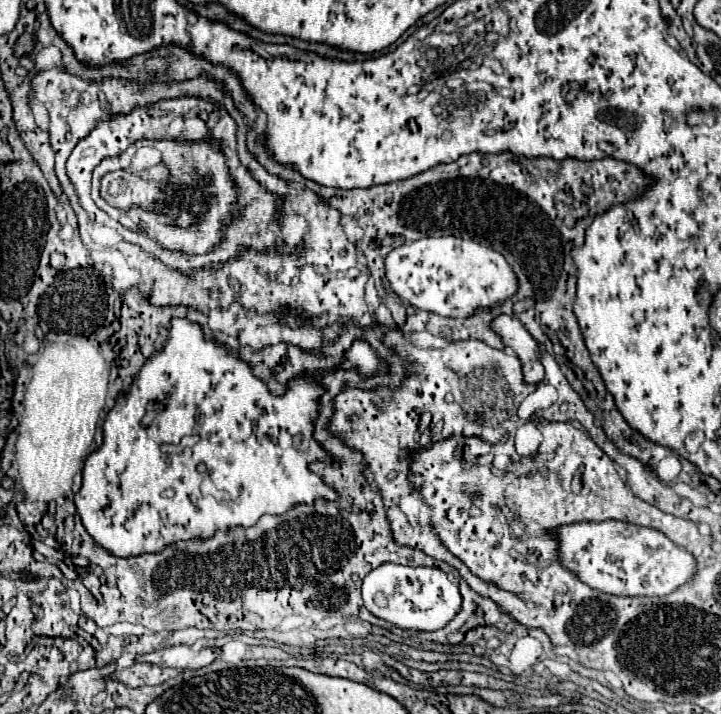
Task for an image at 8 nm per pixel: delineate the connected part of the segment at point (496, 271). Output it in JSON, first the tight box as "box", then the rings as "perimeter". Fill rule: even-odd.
{"box":[386,237,518,317],"perimeter":[[[428,237],[386,255],[386,279],[408,305],[442,317],[472,317],[476,309],[494,309],[518,291],[518,279],[506,257],[492,247],[460,237]]]}

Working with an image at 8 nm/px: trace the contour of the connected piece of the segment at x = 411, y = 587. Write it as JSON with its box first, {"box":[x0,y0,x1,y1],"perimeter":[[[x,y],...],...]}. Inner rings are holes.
{"box":[362,565,462,631],"perimeter":[[[382,565],[370,571],[362,583],[362,599],[370,613],[394,623],[400,629],[438,631],[446,627],[462,609],[462,595],[456,583],[438,567]]]}

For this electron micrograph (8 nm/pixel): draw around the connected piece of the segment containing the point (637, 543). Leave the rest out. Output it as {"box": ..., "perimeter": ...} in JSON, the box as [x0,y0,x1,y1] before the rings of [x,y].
{"box":[558,521,696,597],"perimeter":[[[626,521],[574,523],[558,527],[562,565],[574,571],[592,589],[628,595],[628,597],[662,597],[674,593],[696,577],[696,559],[672,543],[664,533],[632,525]]]}

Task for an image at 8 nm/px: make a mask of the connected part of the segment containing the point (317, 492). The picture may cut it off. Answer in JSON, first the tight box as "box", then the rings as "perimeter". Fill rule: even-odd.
{"box":[74,319,338,557],"perimeter":[[[172,319],[170,327],[168,327],[168,339],[164,343],[164,347],[154,353],[152,357],[146,359],[146,363],[142,365],[142,369],[134,375],[132,385],[126,393],[120,393],[116,397],[116,405],[108,411],[106,421],[104,421],[104,443],[100,449],[96,449],[92,455],[88,455],[86,463],[84,463],[84,481],[82,481],[82,489],[76,493],[74,503],[76,503],[76,513],[82,519],[84,529],[88,531],[88,535],[94,539],[94,543],[102,549],[106,549],[110,555],[114,557],[136,557],[136,555],[144,555],[144,553],[162,553],[168,545],[176,543],[176,541],[188,541],[188,539],[210,539],[216,531],[228,531],[230,527],[252,527],[258,523],[258,519],[266,513],[270,515],[282,515],[286,511],[290,511],[292,507],[304,503],[304,505],[314,505],[316,499],[324,499],[328,503],[338,501],[338,493],[326,485],[322,481],[320,475],[310,471],[312,461],[324,461],[330,465],[336,465],[336,459],[332,457],[332,453],[328,453],[316,439],[314,439],[314,423],[320,415],[320,397],[324,395],[324,387],[320,383],[320,375],[312,375],[312,373],[304,373],[298,377],[292,377],[286,385],[286,393],[284,395],[272,395],[268,385],[252,375],[252,365],[246,363],[238,351],[228,349],[226,345],[206,339],[204,331],[198,323],[188,321],[188,319]],[[186,435],[198,435],[200,441],[194,443],[194,447],[186,447],[184,453],[180,455],[168,455],[162,453],[162,445],[170,443],[170,445],[178,445],[182,437]],[[164,489],[174,489],[176,495],[174,497],[164,497]]]}

